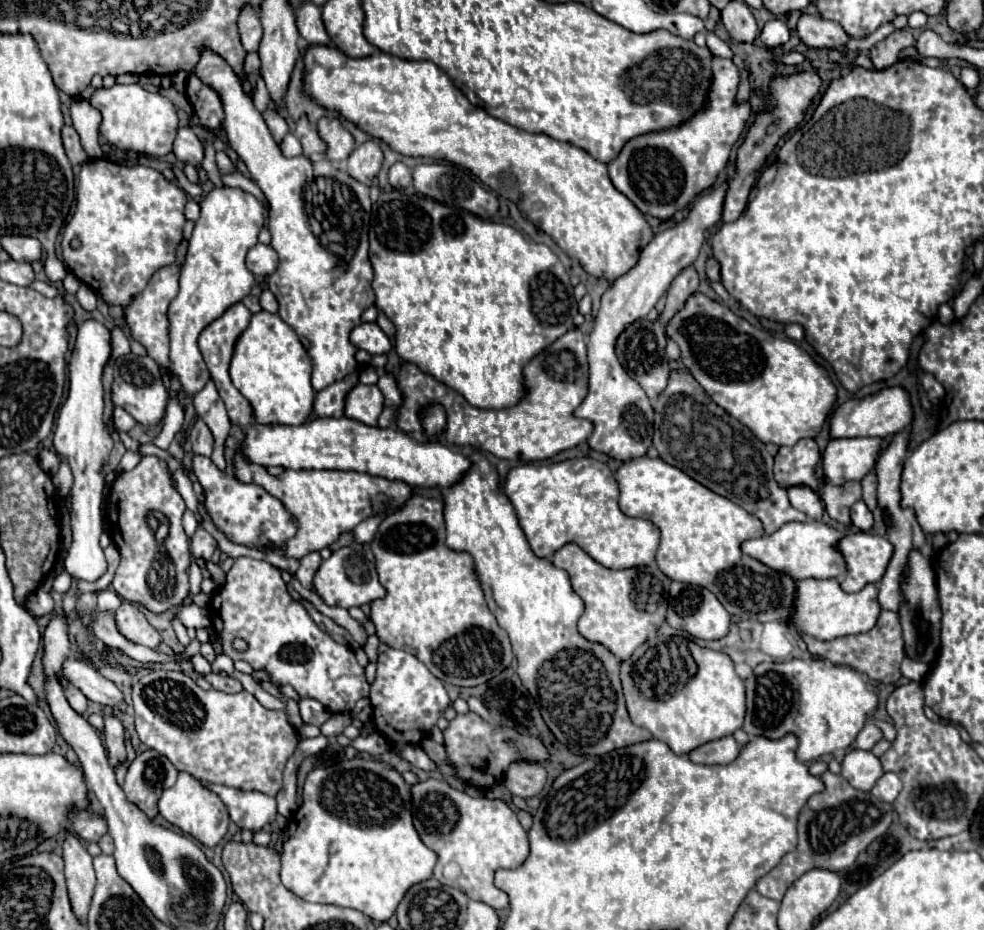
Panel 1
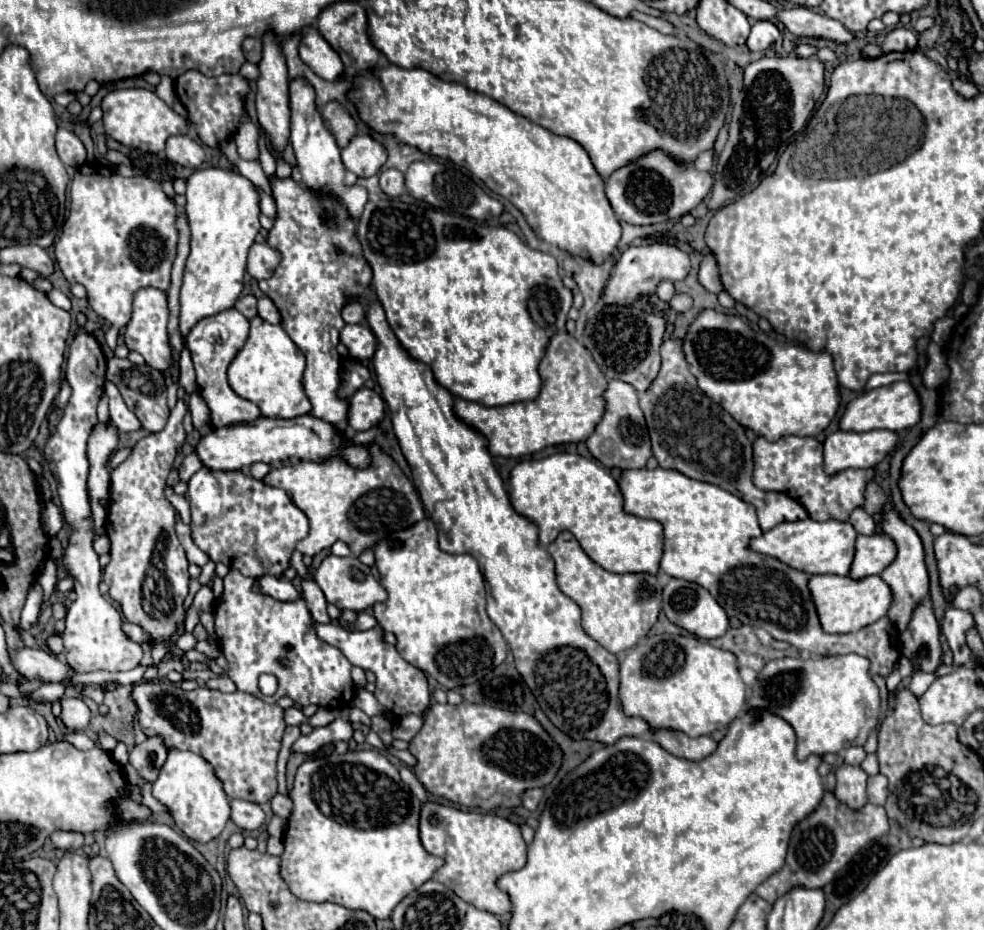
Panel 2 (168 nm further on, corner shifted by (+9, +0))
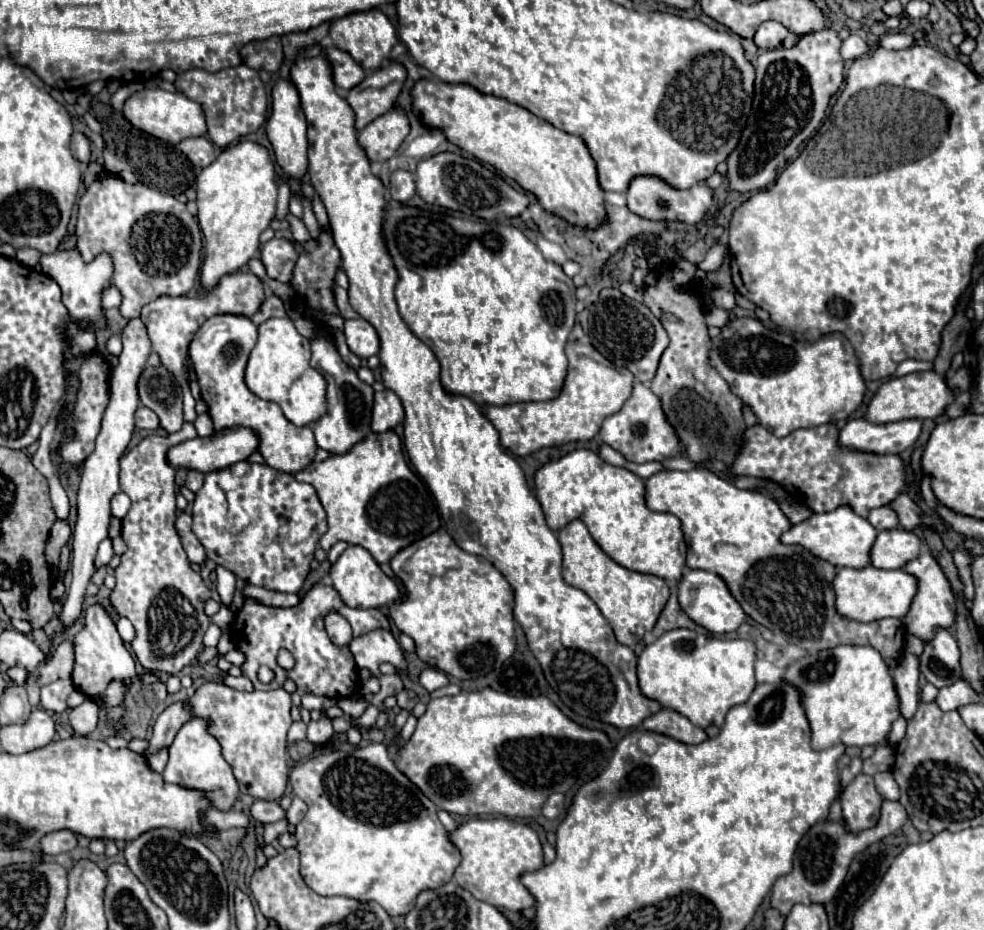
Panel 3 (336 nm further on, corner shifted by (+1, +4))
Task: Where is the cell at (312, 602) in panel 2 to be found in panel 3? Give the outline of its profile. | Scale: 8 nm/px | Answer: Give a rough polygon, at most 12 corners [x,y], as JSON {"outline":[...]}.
{"outline":[[339,613],[325,617],[329,639],[349,647],[351,625]]}

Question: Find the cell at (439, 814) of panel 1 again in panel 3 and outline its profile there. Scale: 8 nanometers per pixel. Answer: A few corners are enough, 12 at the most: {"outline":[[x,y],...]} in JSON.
{"outline":[[473,817],[449,837],[455,881],[509,911],[535,905],[523,873],[543,867],[535,829]]}

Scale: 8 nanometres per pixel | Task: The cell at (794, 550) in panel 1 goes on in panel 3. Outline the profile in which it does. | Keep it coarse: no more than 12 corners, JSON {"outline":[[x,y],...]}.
{"outline":[[843,505],[783,533],[835,567],[871,565],[879,531]]}

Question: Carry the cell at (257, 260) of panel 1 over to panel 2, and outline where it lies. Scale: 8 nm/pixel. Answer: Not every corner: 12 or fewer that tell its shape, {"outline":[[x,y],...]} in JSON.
{"outline":[[253,243],[247,273],[269,279],[279,265],[279,253],[267,243]]}

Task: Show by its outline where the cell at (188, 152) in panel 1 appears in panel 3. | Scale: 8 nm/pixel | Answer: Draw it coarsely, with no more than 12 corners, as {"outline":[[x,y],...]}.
{"outline":[[207,137],[181,141],[179,149],[195,167],[215,161],[213,143]]}

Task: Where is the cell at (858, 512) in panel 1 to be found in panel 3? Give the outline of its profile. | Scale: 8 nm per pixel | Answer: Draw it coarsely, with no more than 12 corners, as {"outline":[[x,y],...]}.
{"outline":[[889,505],[873,509],[867,519],[877,531],[895,529],[899,517]]}

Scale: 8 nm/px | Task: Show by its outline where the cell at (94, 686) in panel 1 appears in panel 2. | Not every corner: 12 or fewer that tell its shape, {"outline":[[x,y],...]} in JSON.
{"outline":[[17,649],[15,669],[29,681],[71,685],[71,669],[43,649]]}

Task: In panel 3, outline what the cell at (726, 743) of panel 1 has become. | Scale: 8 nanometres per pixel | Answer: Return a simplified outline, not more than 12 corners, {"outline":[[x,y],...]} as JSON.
{"outline":[[673,709],[647,717],[645,731],[663,733],[677,741],[707,739],[701,727]]}

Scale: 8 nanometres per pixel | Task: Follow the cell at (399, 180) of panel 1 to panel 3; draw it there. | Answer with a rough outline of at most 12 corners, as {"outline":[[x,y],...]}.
{"outline":[[403,169],[391,175],[389,191],[395,201],[415,195],[415,179]]}

